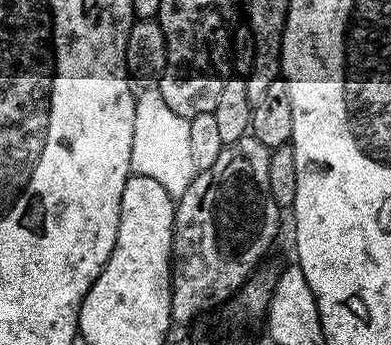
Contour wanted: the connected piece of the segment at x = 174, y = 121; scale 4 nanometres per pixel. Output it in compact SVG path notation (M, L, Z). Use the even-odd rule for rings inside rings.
M160 89L140 91L135 104L135 140L131 144L131 171L139 176L151 176L167 188L175 200L187 192L191 180L197 174L194 157L191 156L190 119L178 116L167 108Z

